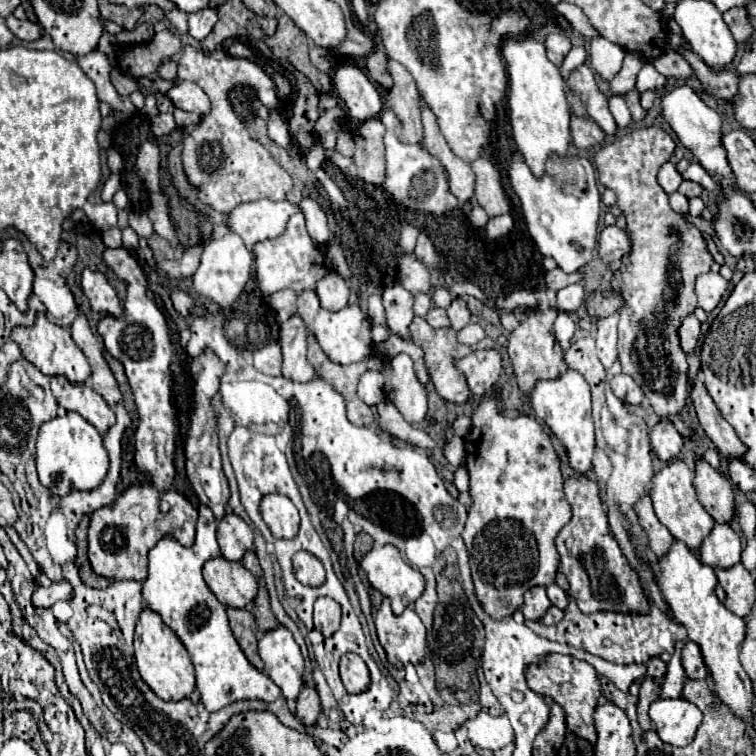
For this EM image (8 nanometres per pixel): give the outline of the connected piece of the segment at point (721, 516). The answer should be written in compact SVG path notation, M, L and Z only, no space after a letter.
M697 460L695 490L699 502L715 522L731 522L731 518L735 516L735 504L727 476L713 470L705 460Z

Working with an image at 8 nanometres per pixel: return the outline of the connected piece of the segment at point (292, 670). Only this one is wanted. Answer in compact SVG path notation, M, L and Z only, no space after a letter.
M285 626L265 632L259 638L259 656L265 662L263 672L281 688L283 698L297 700L303 688L303 656Z

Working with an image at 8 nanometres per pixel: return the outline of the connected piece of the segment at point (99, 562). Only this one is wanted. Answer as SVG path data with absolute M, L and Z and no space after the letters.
M151 484L131 486L111 508L101 508L91 514L89 562L95 574L103 578L143 582L147 578L147 552L165 536L175 538L183 546L191 546L195 542L195 524L197 510L185 498L181 500L181 508L175 506L169 514L161 514L159 492Z

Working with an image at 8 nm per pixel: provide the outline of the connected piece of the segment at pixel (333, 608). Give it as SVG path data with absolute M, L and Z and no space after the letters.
M317 598L313 618L315 618L315 628L323 636L331 636L339 628L341 606L333 598Z

